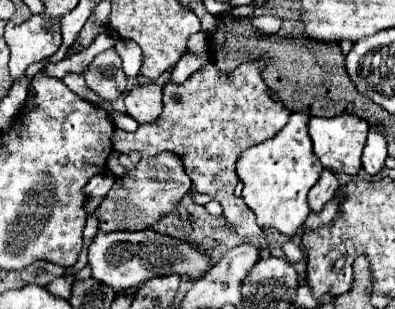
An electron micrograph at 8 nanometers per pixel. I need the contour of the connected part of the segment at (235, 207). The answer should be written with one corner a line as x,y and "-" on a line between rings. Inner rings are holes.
265,60
245,62
233,76
223,76
215,64
207,64
183,84
169,82
163,86
163,112
153,124
143,124
137,132
117,130
113,134
113,146
121,154
133,150
137,150
141,158
167,151
177,154
183,160
185,172
191,176
191,192
201,192
217,200
223,206
225,220
243,242
263,242
265,234
255,224
255,216
243,198
233,194
233,186
239,182
235,162
245,148
269,140
289,120
289,110
269,96
261,78
261,62

